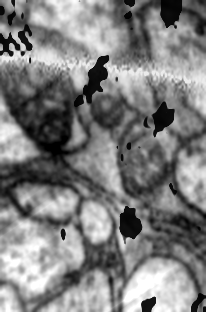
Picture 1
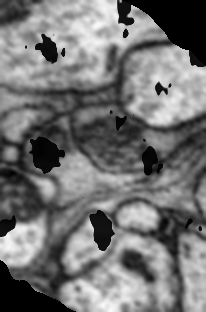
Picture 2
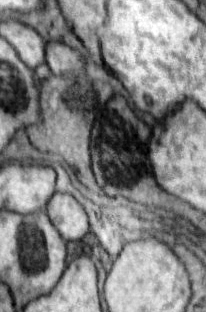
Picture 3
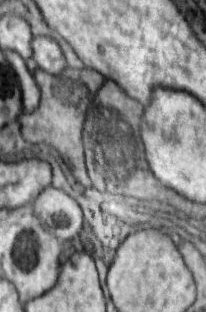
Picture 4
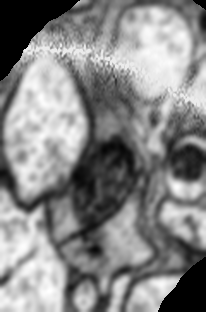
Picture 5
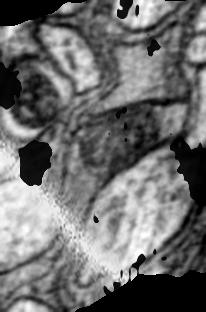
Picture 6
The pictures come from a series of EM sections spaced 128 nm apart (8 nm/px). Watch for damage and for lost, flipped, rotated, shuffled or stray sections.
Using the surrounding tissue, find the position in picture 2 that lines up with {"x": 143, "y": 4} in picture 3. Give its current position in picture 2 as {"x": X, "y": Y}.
{"x": 3, "y": 35}

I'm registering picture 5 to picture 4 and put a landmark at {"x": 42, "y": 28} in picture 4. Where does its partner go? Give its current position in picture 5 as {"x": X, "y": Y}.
{"x": 65, "y": 304}

